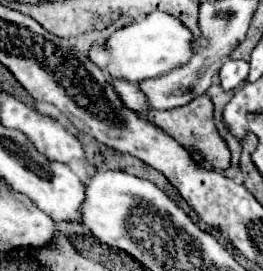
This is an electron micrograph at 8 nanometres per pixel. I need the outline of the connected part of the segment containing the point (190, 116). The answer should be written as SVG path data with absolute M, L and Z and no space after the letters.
M198 96L196 100L188 102L186 106L172 108L172 110L148 110L148 120L162 128L166 134L174 136L176 142L180 142L184 148L198 152L206 162L210 162L218 172L226 170L230 166L230 152L220 138L216 126L214 126L214 116L212 116L212 102L208 96Z

